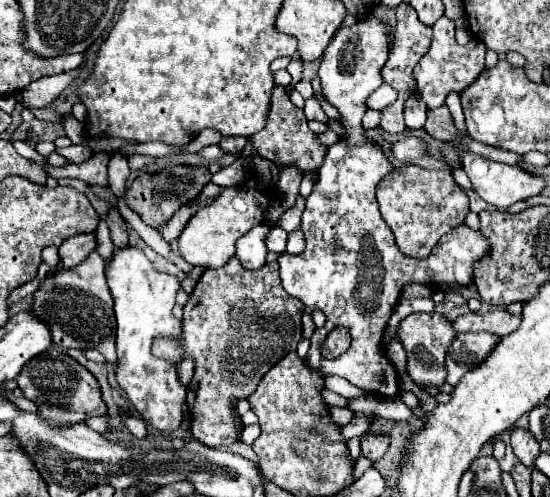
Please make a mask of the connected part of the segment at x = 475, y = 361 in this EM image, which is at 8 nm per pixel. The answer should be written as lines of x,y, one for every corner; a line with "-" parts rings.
459,333
447,353
447,383
455,387
459,379
479,367
495,349
499,337
493,333

